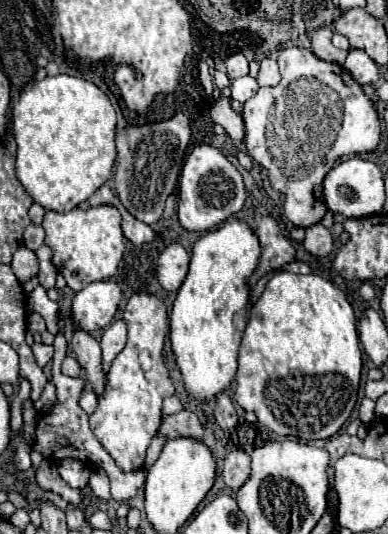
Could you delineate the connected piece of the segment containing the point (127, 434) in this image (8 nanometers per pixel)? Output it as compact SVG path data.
M133 295L127 301L123 319L127 321L127 345L113 359L107 373L105 395L99 399L95 413L89 417L91 431L123 471L143 467L145 451L161 427L161 403L175 393L163 359L165 335L169 333L167 307L153 295Z

